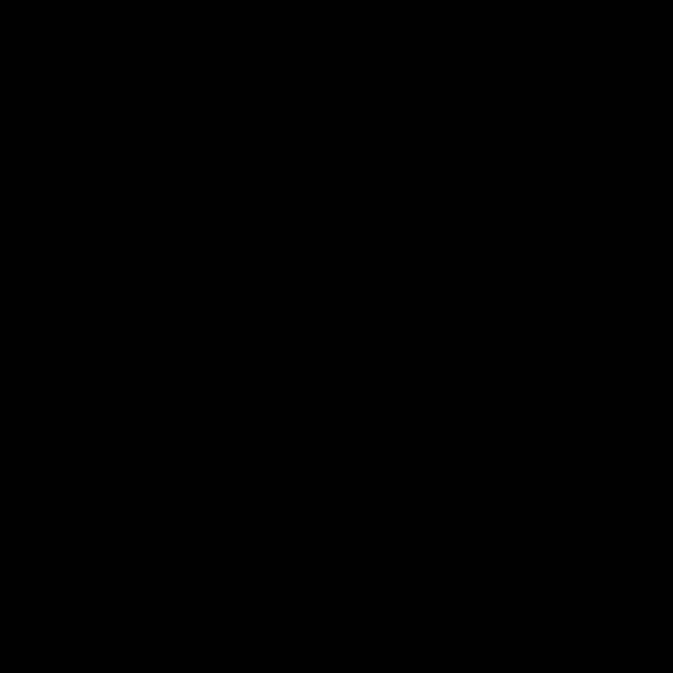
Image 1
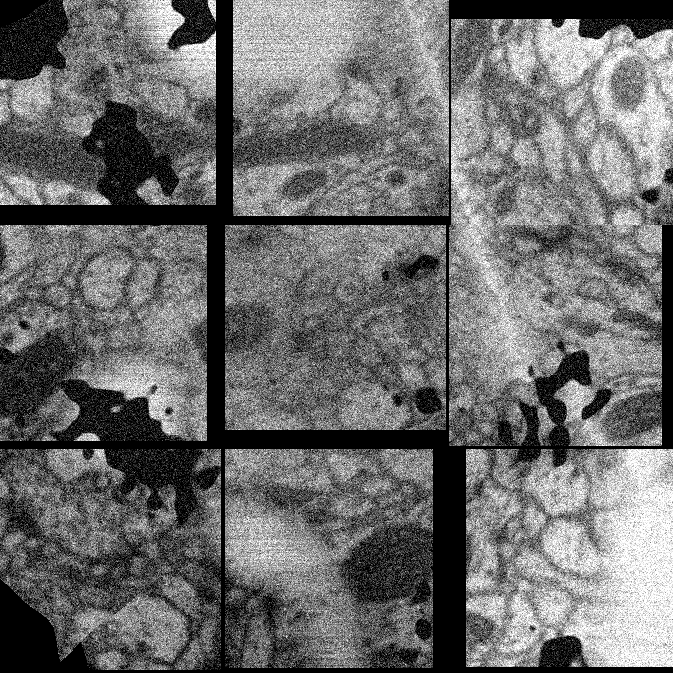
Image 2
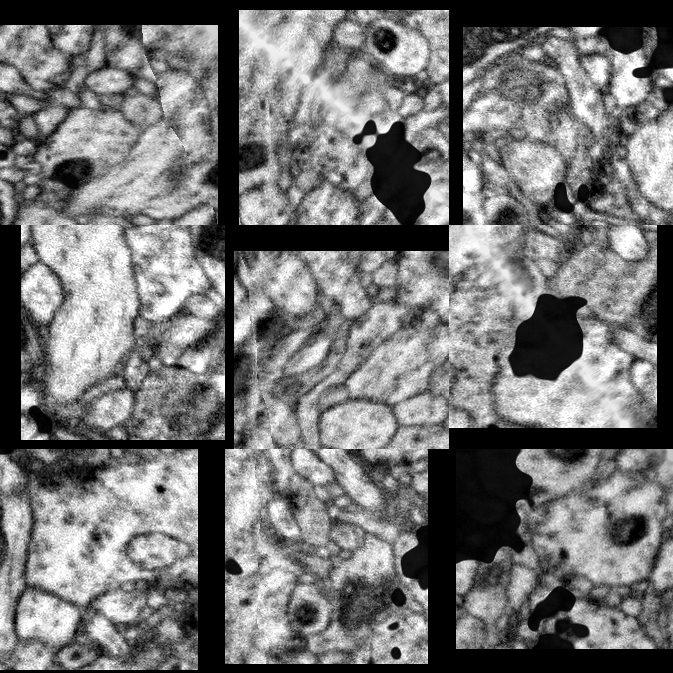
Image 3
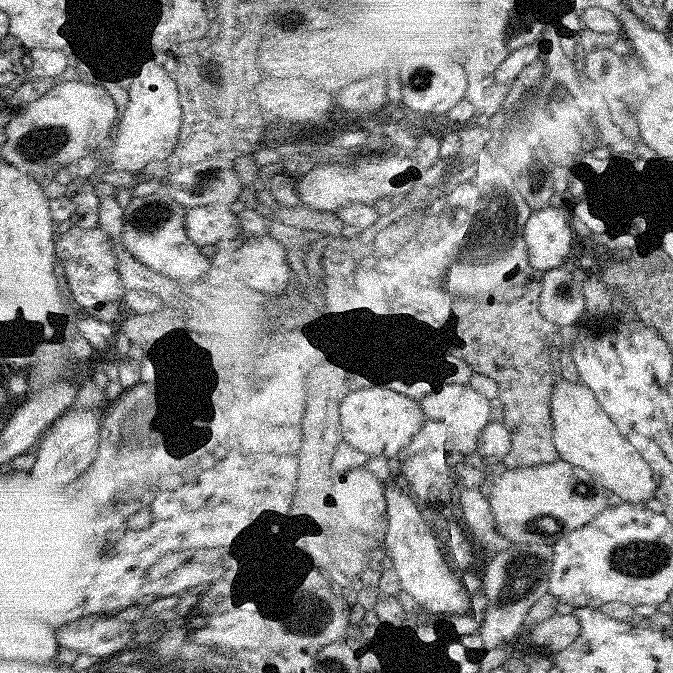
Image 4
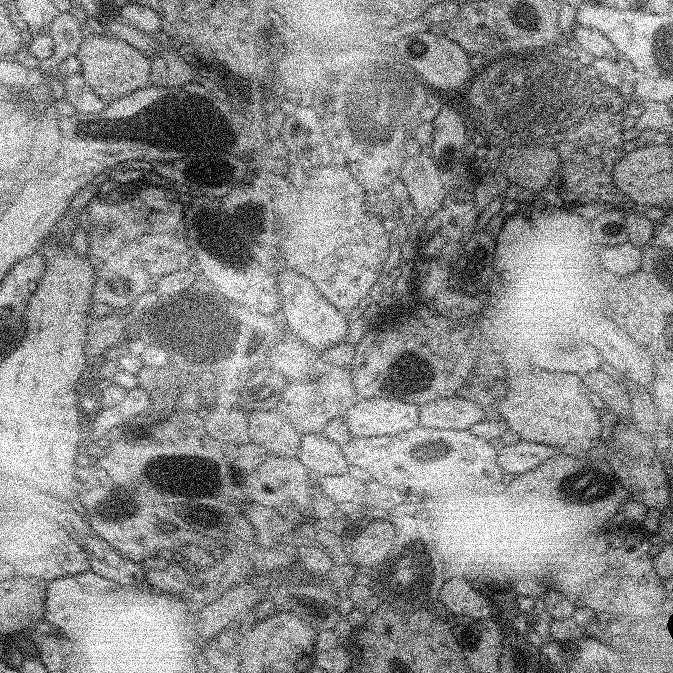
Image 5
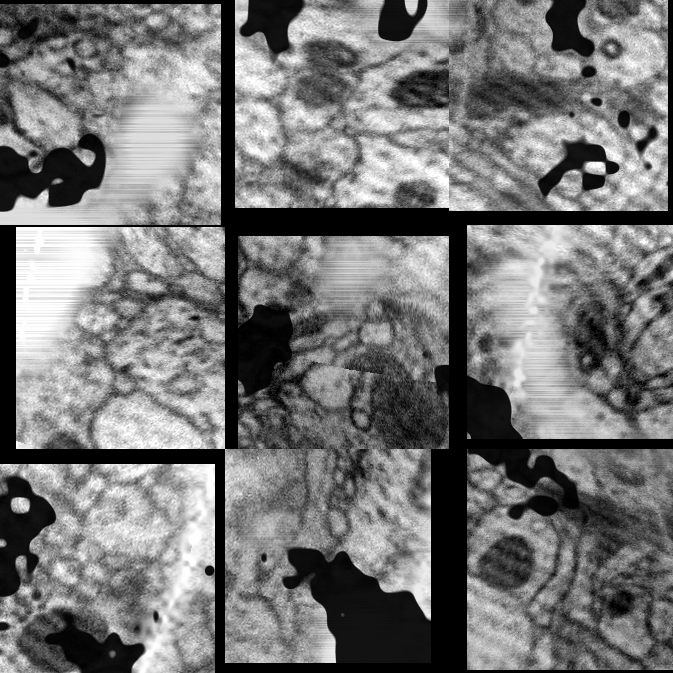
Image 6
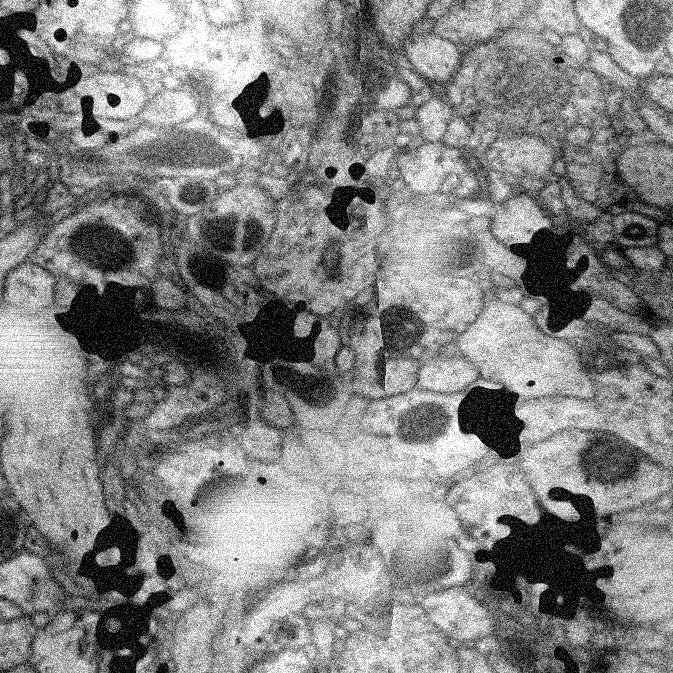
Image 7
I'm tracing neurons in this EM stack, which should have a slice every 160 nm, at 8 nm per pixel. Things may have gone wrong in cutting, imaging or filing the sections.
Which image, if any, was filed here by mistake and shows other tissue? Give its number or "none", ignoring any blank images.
none

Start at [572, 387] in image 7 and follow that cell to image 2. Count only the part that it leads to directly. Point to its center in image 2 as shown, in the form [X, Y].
[616, 356]

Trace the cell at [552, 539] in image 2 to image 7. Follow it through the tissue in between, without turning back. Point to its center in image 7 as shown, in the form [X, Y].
[457, 612]

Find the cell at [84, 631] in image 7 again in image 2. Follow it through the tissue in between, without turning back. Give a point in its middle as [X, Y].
[133, 622]

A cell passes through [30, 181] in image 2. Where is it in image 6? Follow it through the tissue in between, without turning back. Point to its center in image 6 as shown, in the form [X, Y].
[559, 583]

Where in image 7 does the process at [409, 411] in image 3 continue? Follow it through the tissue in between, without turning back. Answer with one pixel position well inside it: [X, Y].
[449, 375]

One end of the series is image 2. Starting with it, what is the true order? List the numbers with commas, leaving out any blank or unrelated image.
2, 6, 4, 3, 5, 7

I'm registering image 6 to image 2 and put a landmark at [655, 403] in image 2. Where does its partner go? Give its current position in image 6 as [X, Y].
[445, 83]

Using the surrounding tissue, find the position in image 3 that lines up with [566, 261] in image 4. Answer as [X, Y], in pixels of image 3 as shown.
[516, 248]

